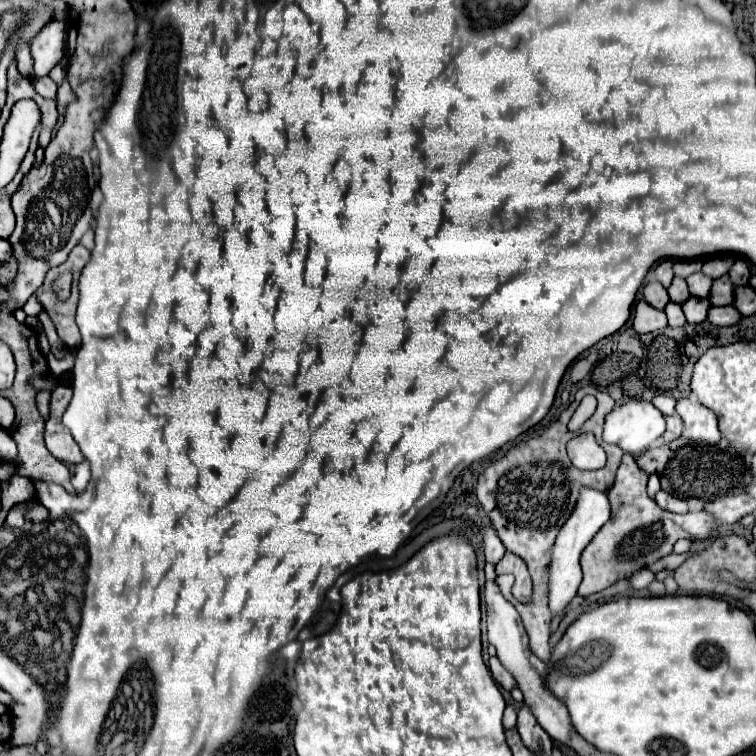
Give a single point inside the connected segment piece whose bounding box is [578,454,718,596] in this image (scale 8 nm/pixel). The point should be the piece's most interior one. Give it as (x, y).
(639, 532)

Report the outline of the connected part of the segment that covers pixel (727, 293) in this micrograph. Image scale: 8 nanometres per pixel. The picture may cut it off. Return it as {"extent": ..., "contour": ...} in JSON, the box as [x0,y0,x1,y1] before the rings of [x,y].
{"extent":[710,274,734,306],"contour":[[[728,274],[714,280],[714,286],[710,290],[710,302],[712,306],[728,306],[734,302],[734,284]]]}

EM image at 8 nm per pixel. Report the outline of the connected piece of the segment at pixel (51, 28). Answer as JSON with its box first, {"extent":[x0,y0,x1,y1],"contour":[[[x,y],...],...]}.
{"extent":[30,22,67,76],"contour":[[[50,22],[38,32],[30,46],[36,76],[46,76],[62,60],[66,54],[67,40],[67,25],[64,22]]]}

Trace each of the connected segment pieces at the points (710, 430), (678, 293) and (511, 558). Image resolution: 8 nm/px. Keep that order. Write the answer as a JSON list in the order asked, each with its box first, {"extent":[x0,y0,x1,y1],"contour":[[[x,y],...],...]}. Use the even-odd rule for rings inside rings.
[{"extent":[676,398,720,444],"contour":[[[682,398],[676,404],[676,414],[680,414],[684,422],[682,436],[692,442],[704,442],[704,444],[718,444],[720,432],[718,432],[718,420],[712,410],[704,408],[700,402],[692,398]]]},{"extent":[668,278,690,304],"contour":[[[674,278],[672,280],[672,286],[668,288],[668,294],[670,294],[670,300],[676,302],[676,304],[684,304],[688,298],[690,298],[690,292],[688,292],[688,286],[686,286],[686,280],[684,278]]]},{"extent":[496,552,528,574],"contour":[[[506,552],[504,558],[496,564],[496,574],[514,574],[516,570],[524,570],[526,572],[528,568],[526,568],[524,560],[520,556],[512,554],[512,552]]]}]

